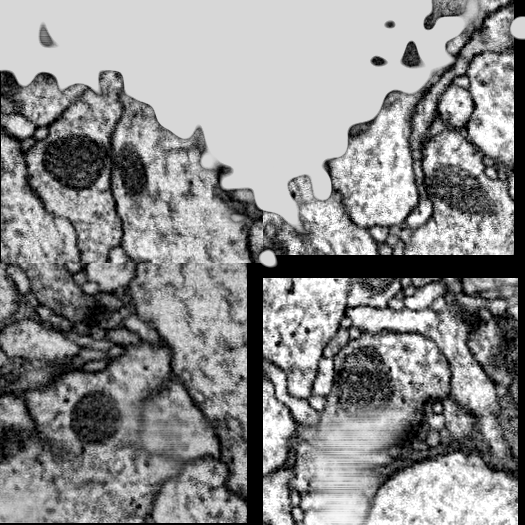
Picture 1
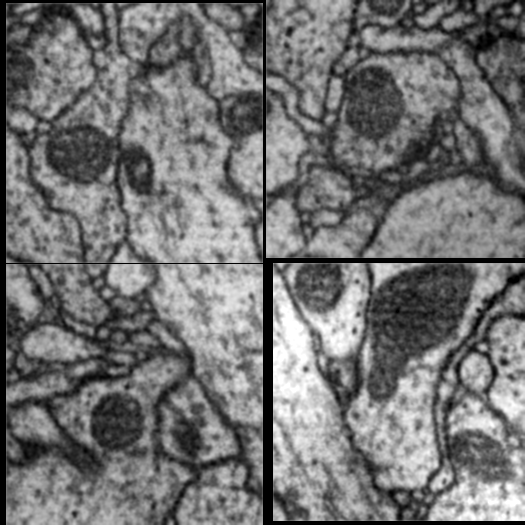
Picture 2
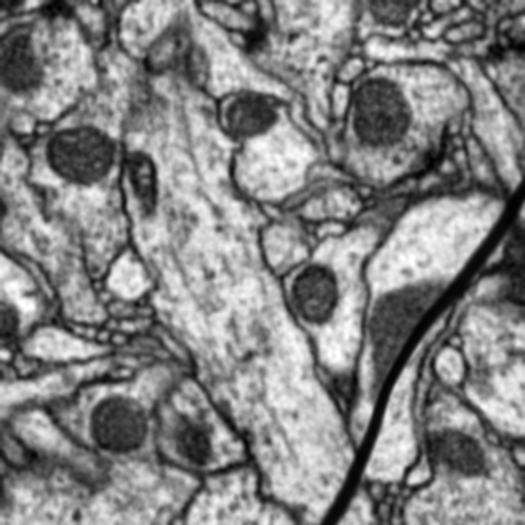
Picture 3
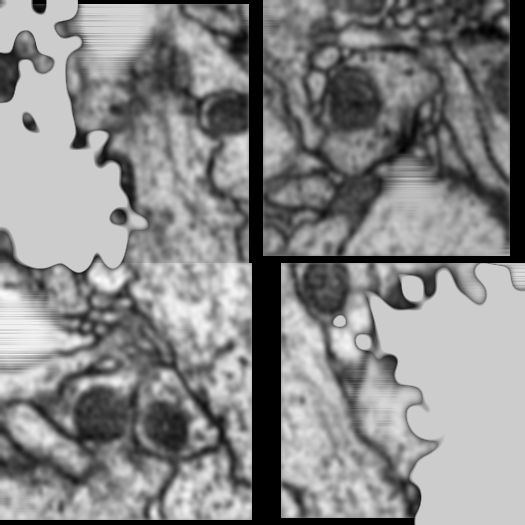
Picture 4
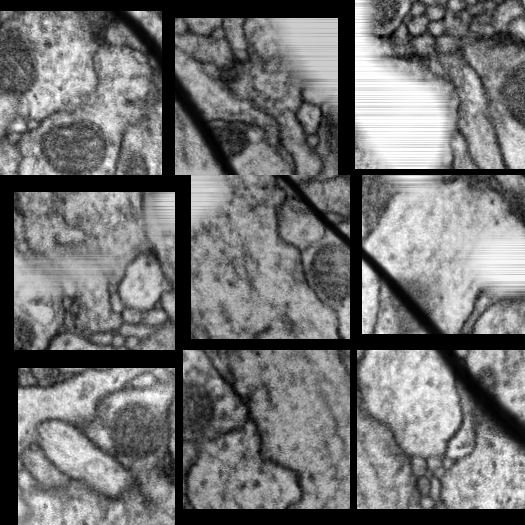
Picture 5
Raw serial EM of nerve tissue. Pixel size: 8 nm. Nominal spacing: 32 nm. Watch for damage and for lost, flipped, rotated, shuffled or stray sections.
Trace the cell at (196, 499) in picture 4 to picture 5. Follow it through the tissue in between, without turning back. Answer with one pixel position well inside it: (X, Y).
(232, 486)

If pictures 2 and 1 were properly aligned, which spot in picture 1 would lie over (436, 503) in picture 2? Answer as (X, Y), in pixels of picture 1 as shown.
(414, 237)

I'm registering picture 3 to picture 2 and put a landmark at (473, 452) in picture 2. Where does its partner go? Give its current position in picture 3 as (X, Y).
(450, 448)

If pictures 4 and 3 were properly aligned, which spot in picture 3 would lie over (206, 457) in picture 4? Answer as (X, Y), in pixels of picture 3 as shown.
(232, 471)

